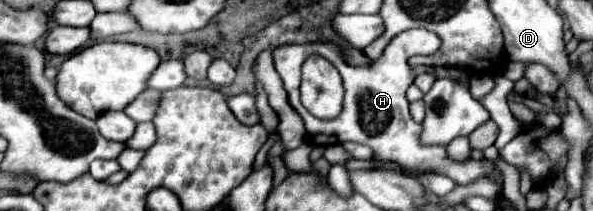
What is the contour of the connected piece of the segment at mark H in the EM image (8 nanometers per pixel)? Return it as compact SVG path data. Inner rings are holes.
M427 29L403 31L401 35L397 35L389 43L383 57L369 63L369 65L347 63L345 49L341 45L331 43L331 41L315 41L315 43L305 43L305 45L285 45L285 47L279 47L273 51L273 59L275 59L275 69L281 75L285 91L289 95L289 103L295 109L303 109L297 113L301 115L311 141L331 141L331 145L345 142L363 143L363 145L369 145L375 153L375 157L381 161L393 161L393 163L399 163L401 167L411 169L411 171L441 173L441 175L451 177L457 185L467 185L467 183L475 181L479 175L489 175L489 173L495 175L497 179L501 179L501 173L489 161L477 163L477 161L469 159L465 163L455 163L455 161L447 159L445 147L421 147L421 143L419 143L421 125L415 123L409 115L409 101L405 99L405 91L415 81L417 75L421 75L421 73L433 75L433 69L423 67L423 65L411 67L407 63L407 59L411 55L431 55L433 51L439 49L437 39L439 39L439 35L433 31L427 31ZM313 53L323 55L331 63L335 63L335 67L339 69L339 73L343 77L343 87L345 87L343 111L331 120L314 117L299 101L301 65Z

